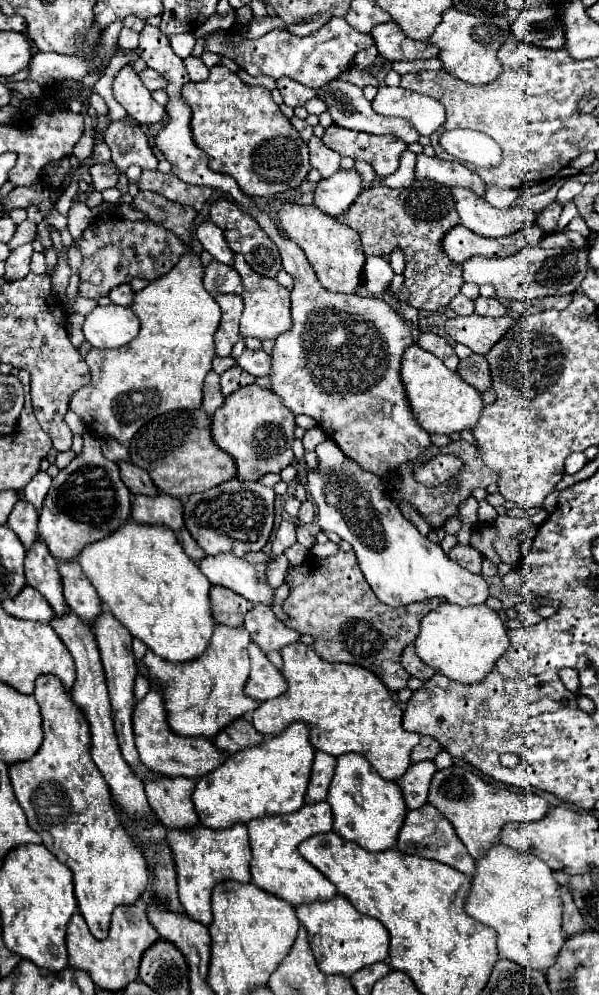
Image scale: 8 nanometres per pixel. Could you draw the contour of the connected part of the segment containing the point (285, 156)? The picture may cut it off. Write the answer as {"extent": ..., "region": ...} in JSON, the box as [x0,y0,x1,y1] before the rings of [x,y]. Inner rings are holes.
{"extent":[182,64,310,196],"region":[[[220,64],[210,68],[208,80],[184,84],[182,98],[192,108],[192,138],[198,144],[198,148],[202,148],[208,154],[210,170],[232,176],[246,196],[274,196],[290,188],[298,188],[300,182],[306,178],[310,170],[308,146],[294,130],[290,120],[280,112],[278,104],[274,104],[266,88],[244,84],[236,74],[228,72],[228,68]]]}

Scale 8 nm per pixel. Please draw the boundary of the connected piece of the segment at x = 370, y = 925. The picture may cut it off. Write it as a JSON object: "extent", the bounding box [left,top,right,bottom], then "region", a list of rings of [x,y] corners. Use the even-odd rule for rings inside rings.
{"extent":[296,894,388,976],"region":[[[336,894],[330,900],[316,900],[310,904],[300,904],[296,916],[308,930],[310,948],[324,974],[344,974],[352,976],[364,966],[388,960],[388,930],[376,918],[360,914],[350,900]]]}

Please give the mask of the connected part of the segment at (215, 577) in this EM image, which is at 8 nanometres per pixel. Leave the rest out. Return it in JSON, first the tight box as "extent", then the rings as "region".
{"extent":[198,552,274,606],"region":[[[224,552],[216,556],[204,556],[198,562],[198,568],[212,584],[226,586],[254,604],[272,606],[274,590],[270,590],[264,580],[264,572],[270,561],[271,559],[262,564],[250,564],[244,558]]]}

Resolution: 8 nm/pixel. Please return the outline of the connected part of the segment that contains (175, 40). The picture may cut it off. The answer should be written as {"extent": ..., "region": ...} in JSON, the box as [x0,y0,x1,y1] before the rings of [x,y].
{"extent":[170,32,194,58],"region":[[[186,32],[186,34],[178,34],[178,36],[170,36],[170,44],[172,44],[172,50],[180,56],[180,58],[188,58],[192,54],[192,48],[194,48],[194,34],[192,32]]]}

